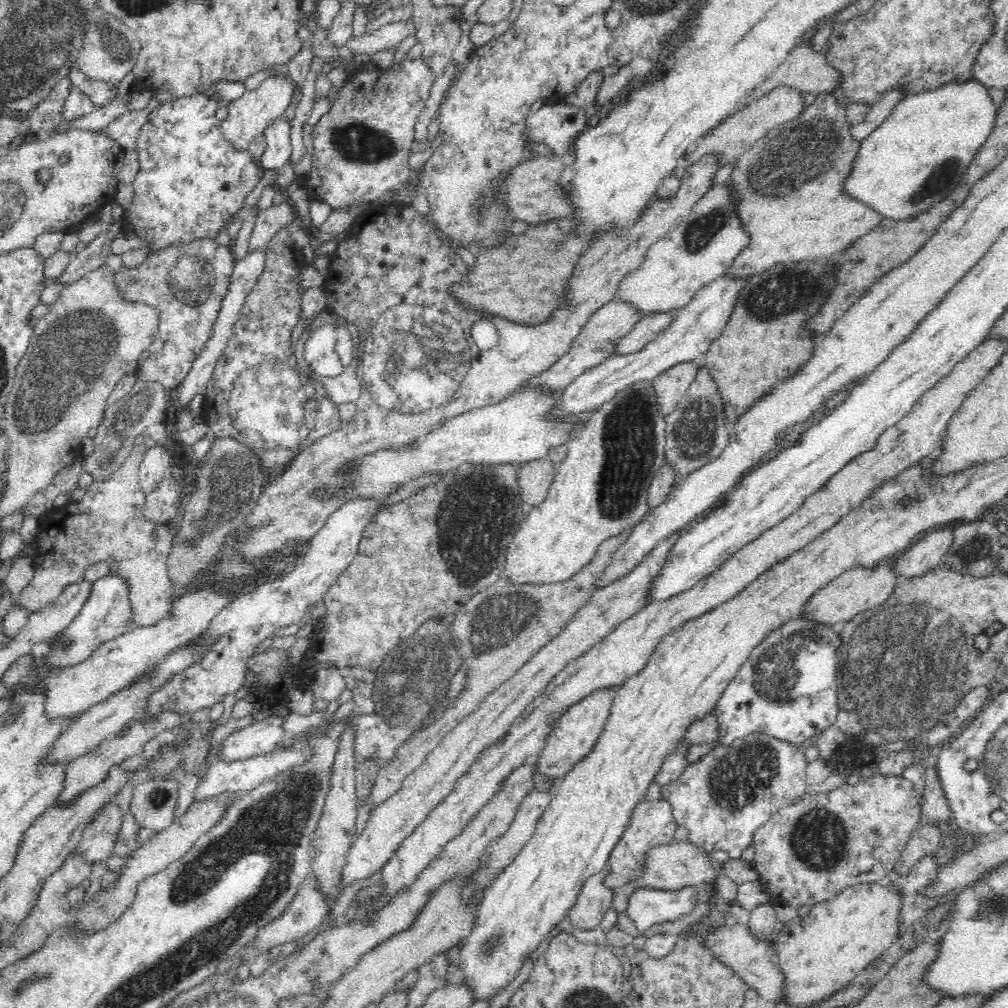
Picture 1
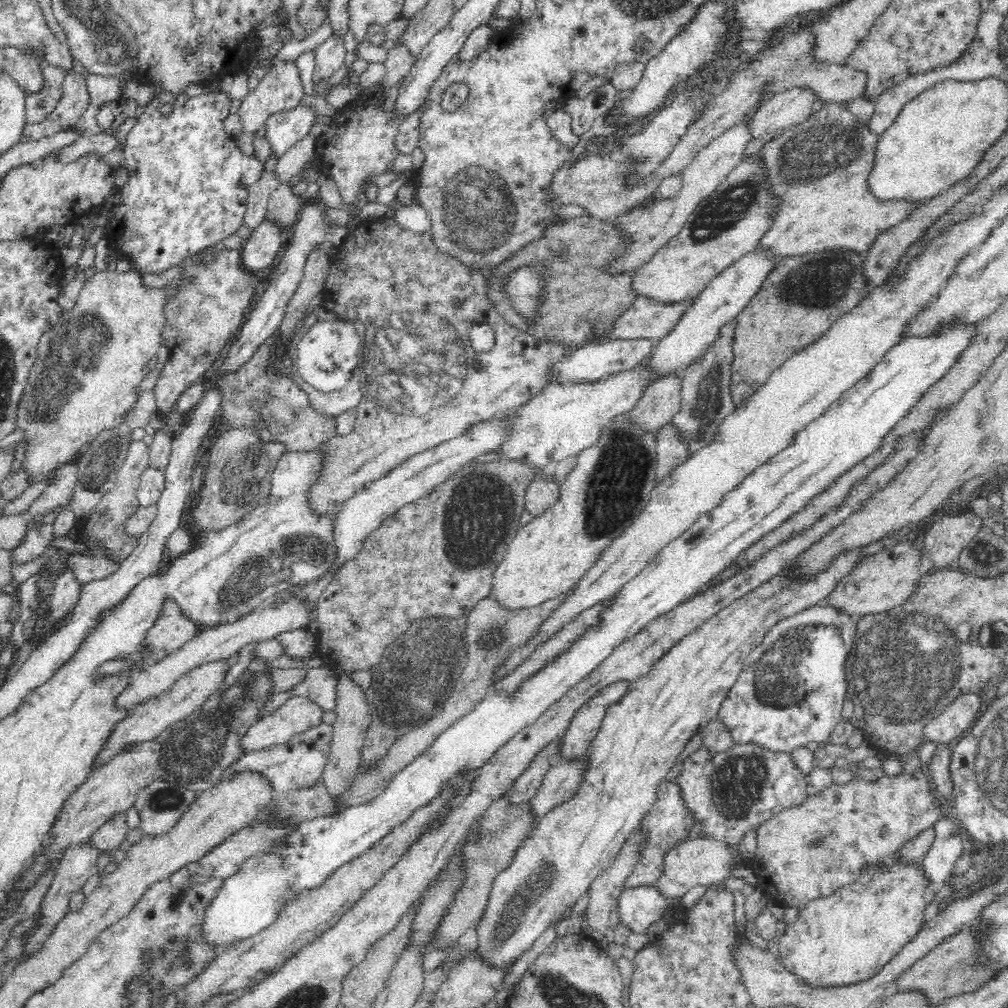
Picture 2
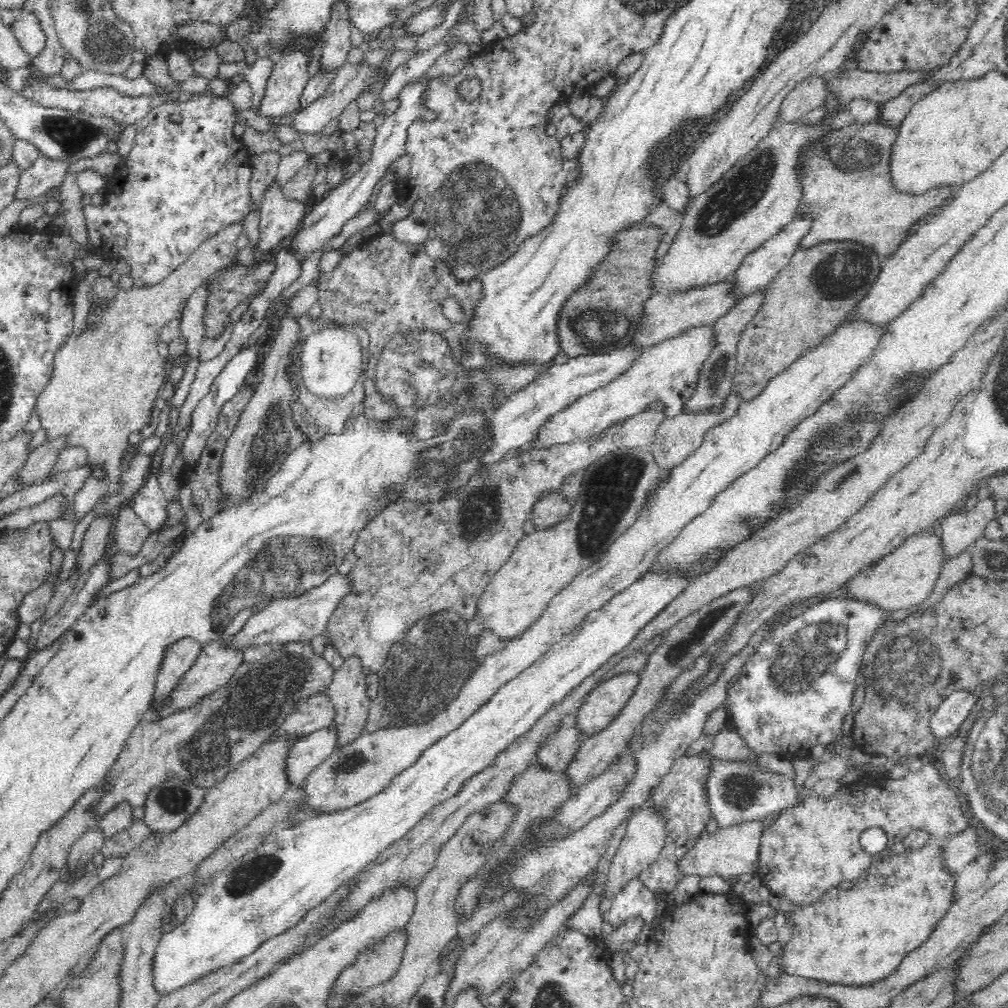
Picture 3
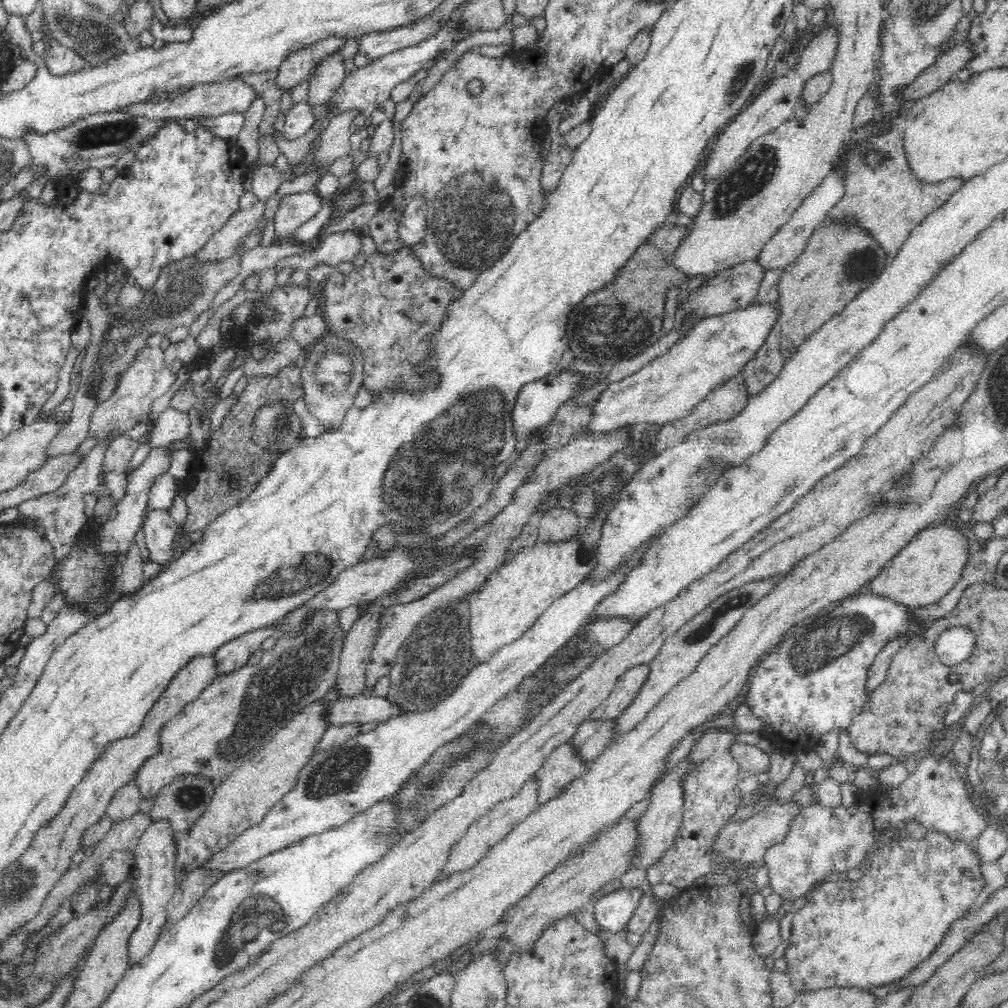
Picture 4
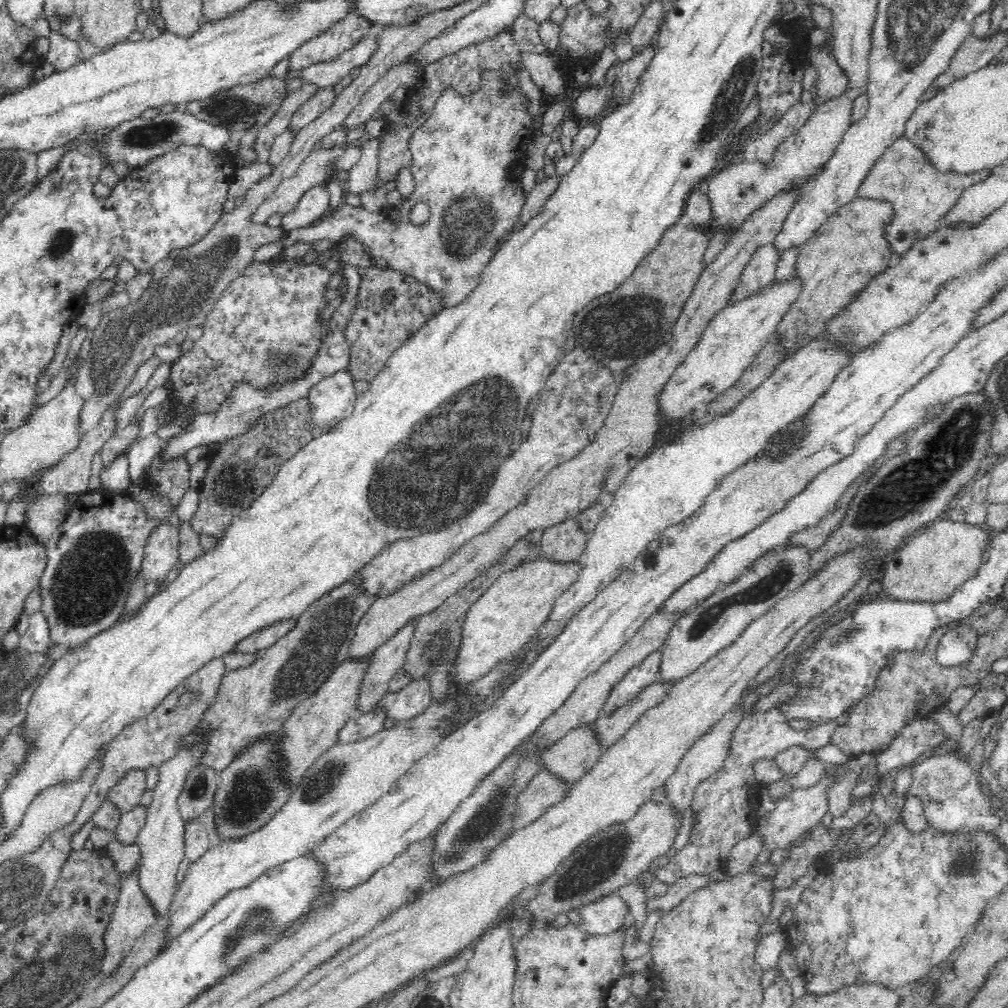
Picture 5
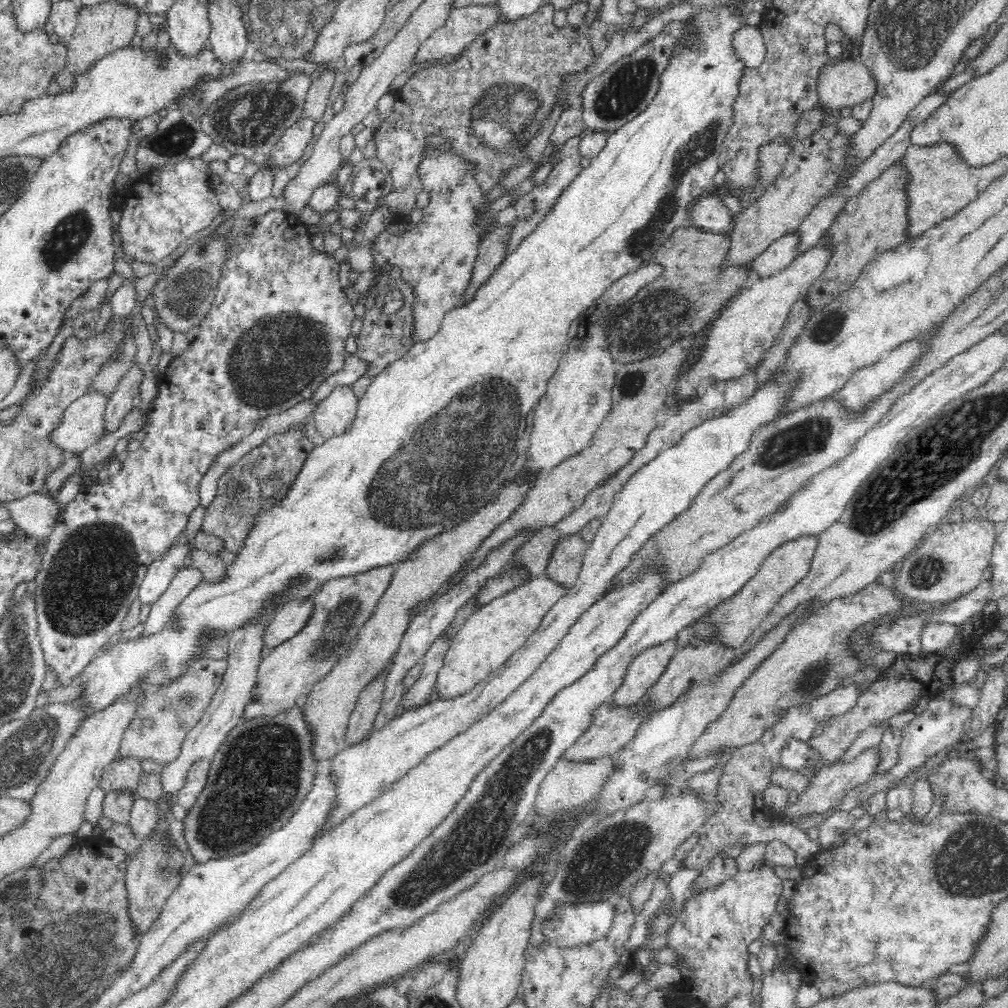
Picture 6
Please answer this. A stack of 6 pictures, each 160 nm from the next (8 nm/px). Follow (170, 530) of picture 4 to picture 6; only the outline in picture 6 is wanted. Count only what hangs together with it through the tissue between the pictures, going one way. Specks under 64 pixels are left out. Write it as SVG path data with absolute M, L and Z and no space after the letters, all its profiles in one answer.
M172 543L157 559L147 566L144 578L140 583L139 596L141 605L153 605L160 599L176 573L188 556L188 547L184 544Z

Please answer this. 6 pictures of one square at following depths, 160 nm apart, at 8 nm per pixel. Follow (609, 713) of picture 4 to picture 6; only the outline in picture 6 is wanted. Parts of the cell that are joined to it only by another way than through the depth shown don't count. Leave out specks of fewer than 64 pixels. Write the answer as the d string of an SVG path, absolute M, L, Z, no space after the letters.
M672 640L654 645L638 654L628 664L621 683L615 688L610 702L606 703L618 708L632 707L665 672L676 651L676 643Z

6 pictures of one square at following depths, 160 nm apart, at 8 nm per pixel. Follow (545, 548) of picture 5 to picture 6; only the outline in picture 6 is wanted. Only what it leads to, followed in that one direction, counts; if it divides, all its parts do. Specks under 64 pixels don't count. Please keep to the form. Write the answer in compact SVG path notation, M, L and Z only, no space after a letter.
M580 533L561 535L549 554L546 574L566 588L572 588L582 568L583 554L588 545Z

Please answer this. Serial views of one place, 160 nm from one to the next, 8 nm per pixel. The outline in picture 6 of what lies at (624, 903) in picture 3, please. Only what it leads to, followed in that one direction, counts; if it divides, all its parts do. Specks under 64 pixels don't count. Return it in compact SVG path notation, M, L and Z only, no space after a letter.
M600 901L584 904L562 904L552 918L541 923L546 940L571 947L603 939L614 922L616 902Z

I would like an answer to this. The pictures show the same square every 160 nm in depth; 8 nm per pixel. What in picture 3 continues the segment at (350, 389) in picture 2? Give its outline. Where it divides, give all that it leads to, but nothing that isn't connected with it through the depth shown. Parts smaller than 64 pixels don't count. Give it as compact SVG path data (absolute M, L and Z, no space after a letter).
M300 379L296 383L296 392L296 397L304 403L306 410L330 435L342 434L352 408L365 399L363 380L356 381L350 393L336 398L314 395L304 384L300 384Z

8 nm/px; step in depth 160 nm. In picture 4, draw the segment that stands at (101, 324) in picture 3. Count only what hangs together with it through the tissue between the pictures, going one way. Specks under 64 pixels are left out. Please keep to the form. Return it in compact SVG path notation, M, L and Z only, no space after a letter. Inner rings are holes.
M259 201L248 209L240 209L234 213L228 222L208 239L206 245L195 253L194 260L202 266L212 266L232 258L240 240L255 231L256 226L260 224L265 205L266 203ZM144 345L138 348L134 358L117 374L115 391L108 400L100 401L89 416L87 435L96 438L95 444L110 446L113 439L128 434L136 426L149 422L152 406L158 397L168 392L176 380L176 373L171 372L163 362L163 351L154 350Z

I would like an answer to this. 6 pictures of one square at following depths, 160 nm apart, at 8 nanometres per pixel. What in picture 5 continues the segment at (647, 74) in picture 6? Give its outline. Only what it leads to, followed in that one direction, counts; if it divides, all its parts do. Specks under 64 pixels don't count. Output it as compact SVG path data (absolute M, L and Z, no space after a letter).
M648 47L626 62L616 60L606 72L604 86L583 88L573 103L574 113L585 122L595 122L610 112L614 104L625 103L652 55L653 47Z

